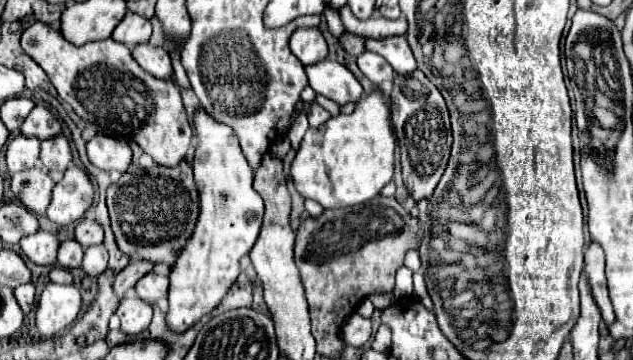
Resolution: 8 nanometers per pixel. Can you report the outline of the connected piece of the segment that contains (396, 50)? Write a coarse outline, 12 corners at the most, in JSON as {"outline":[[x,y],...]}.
{"outline":[[406,36],[366,38],[364,46],[398,74],[416,70]]}

